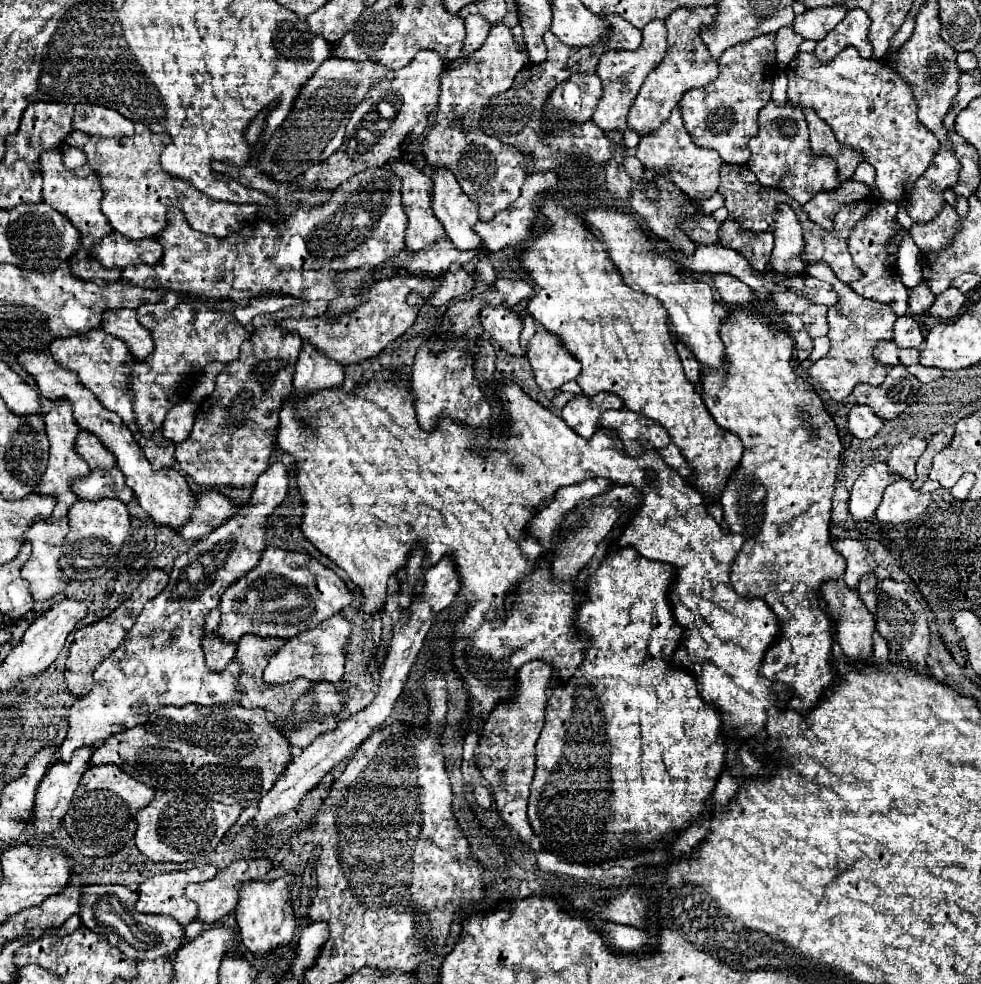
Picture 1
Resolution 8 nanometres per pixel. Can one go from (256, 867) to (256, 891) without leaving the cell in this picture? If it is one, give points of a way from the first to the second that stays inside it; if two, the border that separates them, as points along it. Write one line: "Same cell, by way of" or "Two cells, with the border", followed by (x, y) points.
Two cells, with the border (236, 911), (236, 903), (238, 902), (240, 887), (244, 883), (260, 880)

